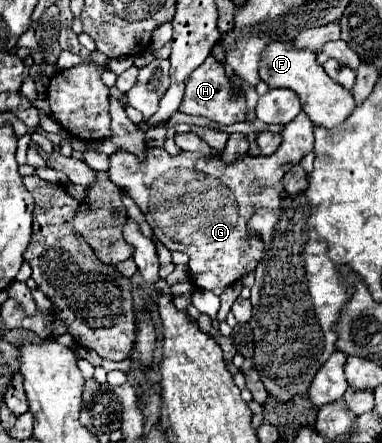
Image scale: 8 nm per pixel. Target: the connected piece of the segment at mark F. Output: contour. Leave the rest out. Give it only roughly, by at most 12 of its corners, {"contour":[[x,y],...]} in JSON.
{"contour":[[275,40],[261,52],[261,80],[301,98],[311,122],[339,126],[355,100],[317,54]]}

